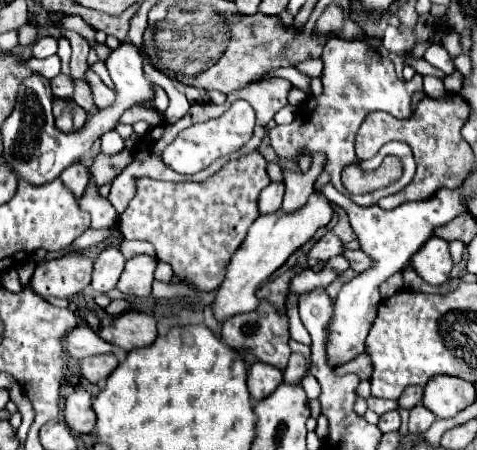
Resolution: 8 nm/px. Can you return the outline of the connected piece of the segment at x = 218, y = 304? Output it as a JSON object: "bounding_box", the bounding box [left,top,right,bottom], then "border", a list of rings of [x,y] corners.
{"bounding_box":[213,194,333,322],"border":[[[311,194],[309,202],[291,214],[285,214],[283,210],[277,210],[273,214],[265,214],[259,216],[253,226],[249,228],[247,238],[243,240],[243,244],[239,246],[239,250],[231,256],[229,264],[227,264],[227,274],[225,280],[221,282],[221,286],[215,292],[215,300],[213,300],[213,314],[217,318],[217,322],[225,322],[235,314],[241,312],[251,312],[259,306],[259,300],[255,298],[259,286],[279,268],[287,262],[287,258],[301,248],[319,226],[327,226],[329,220],[333,216],[331,204],[327,198]]]}

